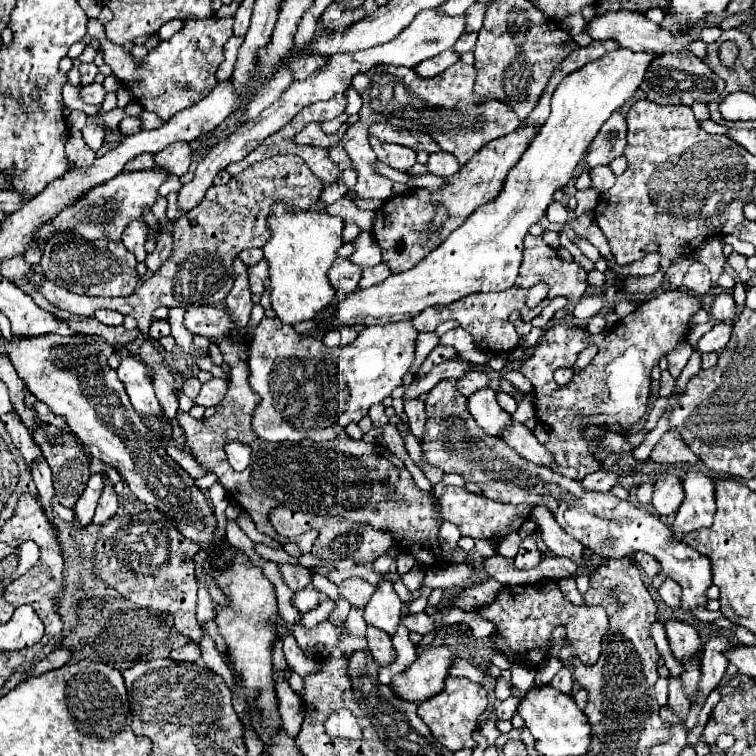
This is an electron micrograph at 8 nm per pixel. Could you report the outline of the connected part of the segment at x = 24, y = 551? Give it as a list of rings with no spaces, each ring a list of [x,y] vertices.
[[[25,541],[25,543],[21,543],[19,545],[19,567],[17,567],[17,571],[21,571],[21,575],[25,575],[25,571],[27,569],[31,569],[33,565],[35,565],[35,561],[37,561],[37,557],[39,557],[39,547],[33,543],[33,541]]]

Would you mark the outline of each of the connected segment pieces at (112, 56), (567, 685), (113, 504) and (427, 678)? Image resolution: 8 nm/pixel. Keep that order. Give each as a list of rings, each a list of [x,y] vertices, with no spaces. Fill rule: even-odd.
[[[213,13],[211,17],[193,17],[185,19],[183,23],[183,29],[171,39],[161,41],[155,49],[151,49],[147,59],[139,67],[135,67],[131,53],[107,41],[105,29],[97,19],[93,19],[93,29],[89,29],[89,37],[101,41],[101,49],[105,51],[105,63],[111,67],[113,74],[131,89],[133,99],[145,111],[157,113],[161,121],[171,119],[177,111],[201,101],[217,85],[215,73],[223,61],[223,45],[233,35],[233,15],[217,17],[217,13]]]
[[[561,667],[557,671],[557,675],[553,677],[551,685],[563,693],[571,693],[571,687],[573,687],[573,677],[571,677],[571,671],[567,667]]]
[[[105,477],[105,491],[99,497],[93,523],[95,525],[105,525],[115,515],[115,511],[117,511],[117,495],[113,491],[113,483]]]
[[[433,645],[425,649],[407,671],[397,673],[391,679],[393,693],[415,703],[437,695],[443,689],[449,675],[447,671],[455,659],[457,655],[453,645]]]

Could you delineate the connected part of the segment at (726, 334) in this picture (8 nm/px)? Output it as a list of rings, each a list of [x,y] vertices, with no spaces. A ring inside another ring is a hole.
[[[715,323],[713,329],[699,339],[697,349],[701,353],[711,353],[711,351],[717,351],[719,353],[729,343],[731,331],[733,331],[733,325],[731,323]]]

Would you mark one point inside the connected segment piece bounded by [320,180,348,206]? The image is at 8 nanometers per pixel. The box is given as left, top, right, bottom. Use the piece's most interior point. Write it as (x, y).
(331, 194)

